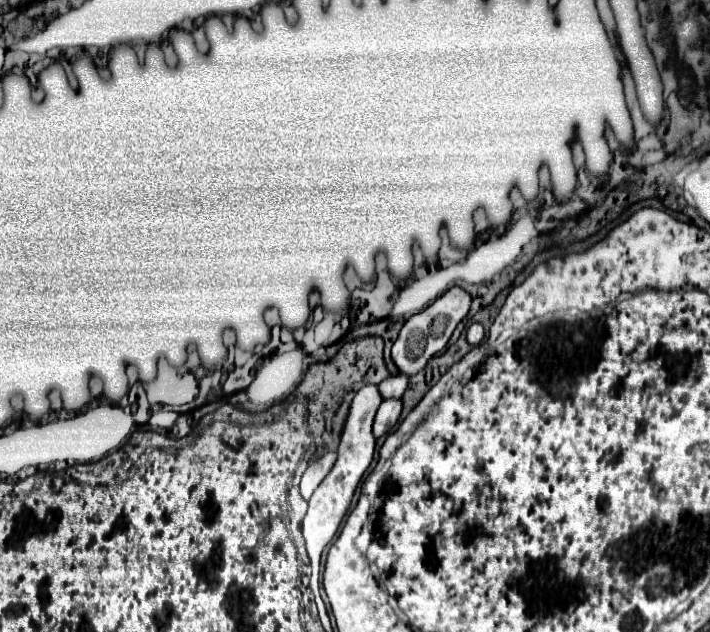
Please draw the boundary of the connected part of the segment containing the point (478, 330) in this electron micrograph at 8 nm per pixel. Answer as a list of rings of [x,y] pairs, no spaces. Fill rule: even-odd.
[[[472,323],[468,329],[468,335],[466,335],[466,341],[470,345],[478,345],[482,341],[482,337],[484,337],[484,327],[480,323]]]

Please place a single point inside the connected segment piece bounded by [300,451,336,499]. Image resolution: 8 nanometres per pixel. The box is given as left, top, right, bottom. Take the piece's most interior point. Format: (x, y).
(317, 470)

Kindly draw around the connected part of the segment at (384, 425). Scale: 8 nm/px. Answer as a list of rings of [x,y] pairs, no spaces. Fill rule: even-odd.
[[[384,399],[378,413],[376,413],[376,419],[374,419],[374,435],[376,437],[386,435],[396,425],[400,411],[402,411],[400,399]]]

